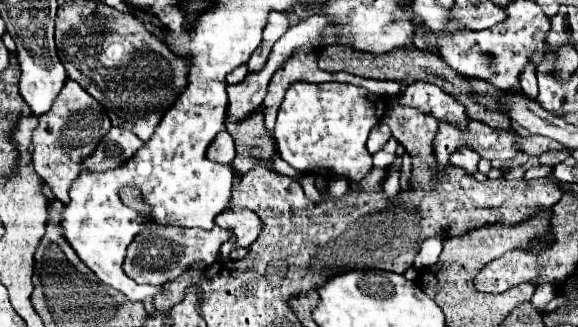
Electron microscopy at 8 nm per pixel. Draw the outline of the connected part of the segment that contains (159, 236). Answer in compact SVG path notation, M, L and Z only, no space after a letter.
M148 223L146 231L140 233L134 243L128 247L128 255L124 261L124 273L134 279L136 283L146 285L164 285L166 281L172 281L182 275L182 269L194 261L206 261L214 263L214 257L220 249L220 245L230 237L226 229L220 229L214 225L212 231L204 229L184 229L184 227L162 227L156 223Z

